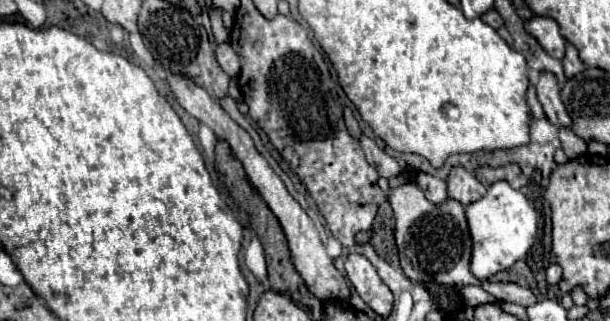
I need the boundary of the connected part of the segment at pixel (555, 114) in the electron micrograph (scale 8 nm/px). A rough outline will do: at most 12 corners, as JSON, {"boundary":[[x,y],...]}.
{"boundary":[[540,72],[536,94],[548,120],[560,128],[570,116],[560,100],[558,80]]}

